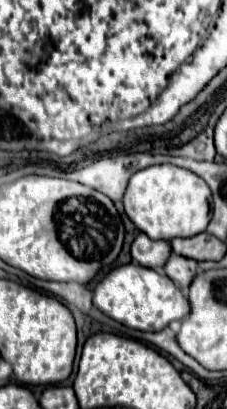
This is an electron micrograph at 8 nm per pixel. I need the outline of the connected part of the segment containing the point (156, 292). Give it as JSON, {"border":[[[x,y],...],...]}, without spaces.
{"border":[[[127,263],[113,269],[97,287],[93,295],[93,305],[107,317],[119,321],[125,327],[139,331],[161,331],[171,321],[183,319],[189,313],[189,301],[181,289],[167,277],[159,275],[149,267],[137,263]]]}

